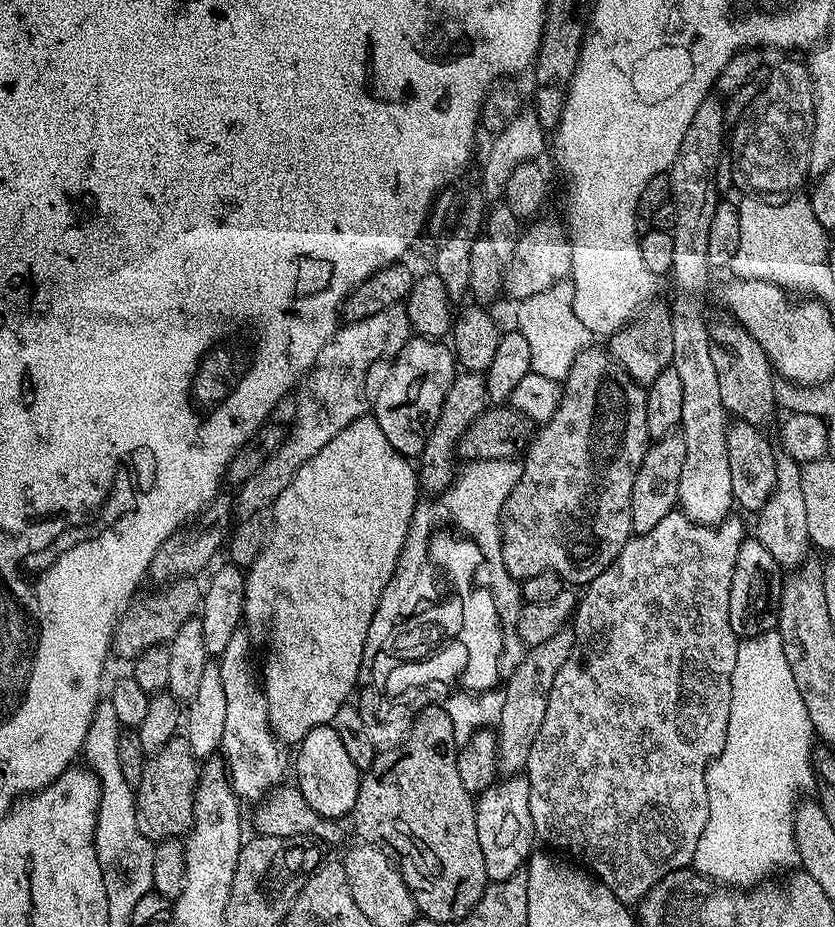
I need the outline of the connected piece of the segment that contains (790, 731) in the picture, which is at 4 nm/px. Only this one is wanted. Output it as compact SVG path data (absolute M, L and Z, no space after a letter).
M773 630L758 634L757 637L741 639L736 645L736 657L734 658L734 674L732 675L732 693L730 694L730 722L726 730L726 746L722 746L722 754L717 756L708 765L706 774L706 798L710 802L710 814L706 822L706 830L702 830L702 838L698 838L698 846L694 850L694 858L691 867L702 876L716 881L717 884L731 886L736 890L752 890L765 883L775 874L779 868L792 870L797 867L800 855L796 849L794 836L794 814L796 806L801 799L800 791L803 788L813 787L814 773L812 762L814 759L814 733L812 723L806 714L806 706L802 702L802 694L798 694L798 685L794 683L794 674L790 674L790 662L786 662L786 650L782 650L782 638L779 631Z

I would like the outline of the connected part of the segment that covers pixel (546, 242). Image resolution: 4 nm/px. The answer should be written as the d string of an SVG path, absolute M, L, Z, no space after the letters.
M537 219L529 223L521 231L520 239L510 252L510 263L504 274L504 292L512 295L516 302L530 298L534 294L542 294L542 290L550 290L550 286L567 281L572 274L572 242L563 223L555 224L552 220Z

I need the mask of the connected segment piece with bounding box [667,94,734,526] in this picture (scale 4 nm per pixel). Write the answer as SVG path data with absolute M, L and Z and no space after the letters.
M709 94L694 110L694 118L690 118L690 127L686 130L686 138L682 138L682 146L674 158L668 181L672 187L670 201L677 210L674 228L674 266L671 279L676 279L676 286L681 294L676 304L671 305L672 325L674 326L674 358L672 368L678 370L678 379L682 382L682 418L679 431L686 442L686 462L682 466L682 478L678 482L678 508L699 524L721 524L728 519L734 508L732 487L730 486L730 458L726 458L726 434L730 417L722 406L722 393L718 390L718 373L714 371L714 362L710 358L710 324L704 321L704 304L698 297L708 288L708 259L706 246L710 242L710 222L714 222L714 210L718 203L716 171L720 169L722 157L720 151L726 148L726 129L724 126L724 100L719 95Z

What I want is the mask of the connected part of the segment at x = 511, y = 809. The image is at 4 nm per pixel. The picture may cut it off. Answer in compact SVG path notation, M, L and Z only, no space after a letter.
M512 774L497 779L476 800L478 843L482 845L482 858L486 858L489 881L505 880L517 875L527 865L534 851L534 833L530 818L530 786L524 774Z

